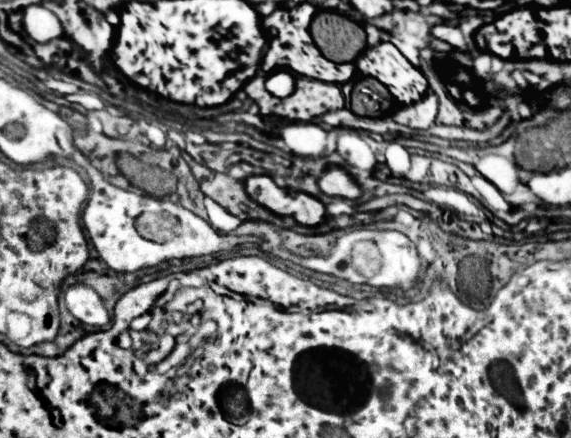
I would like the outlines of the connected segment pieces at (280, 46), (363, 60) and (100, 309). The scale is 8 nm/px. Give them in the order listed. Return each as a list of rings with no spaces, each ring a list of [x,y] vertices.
[[[301,3],[297,7],[279,7],[271,15],[263,17],[263,27],[273,29],[269,35],[269,47],[263,55],[261,71],[271,73],[273,69],[291,69],[303,77],[309,79],[319,79],[327,83],[343,83],[343,71],[331,71],[331,61],[327,61],[319,49],[315,47],[311,33],[309,33],[309,23],[315,15],[315,7],[311,3]]]
[[[379,43],[357,57],[355,67],[361,75],[383,83],[397,103],[417,103],[427,93],[427,79],[415,69],[393,43]]]
[[[81,283],[69,287],[65,291],[65,303],[69,313],[85,325],[103,327],[109,323],[109,313],[101,297],[91,287],[85,287]]]

